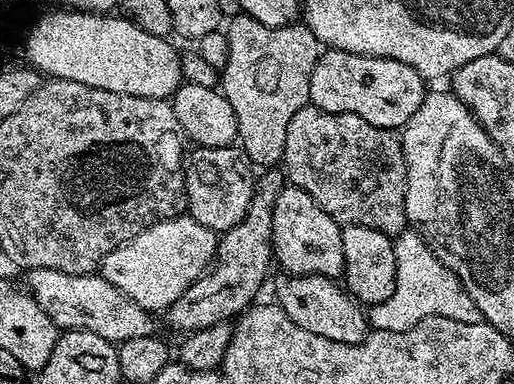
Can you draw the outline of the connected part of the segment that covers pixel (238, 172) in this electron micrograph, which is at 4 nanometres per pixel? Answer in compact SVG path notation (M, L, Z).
M240 145L223 148L197 146L188 155L185 168L185 201L188 217L215 232L230 230L243 219L250 217L249 205L253 202L253 161Z

